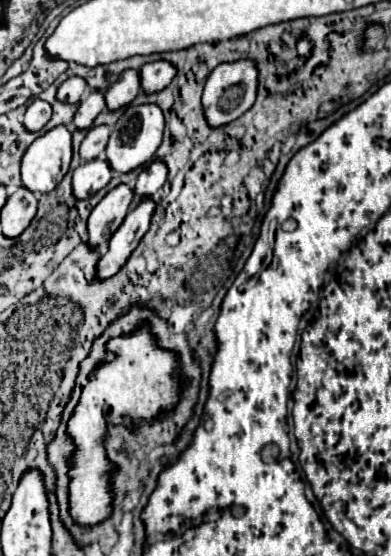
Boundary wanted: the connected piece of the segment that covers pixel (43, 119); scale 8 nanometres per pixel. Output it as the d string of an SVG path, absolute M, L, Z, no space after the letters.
M36 98L28 108L26 108L26 114L24 114L24 128L28 132L38 132L46 126L46 122L50 120L52 116L52 106L40 98Z

